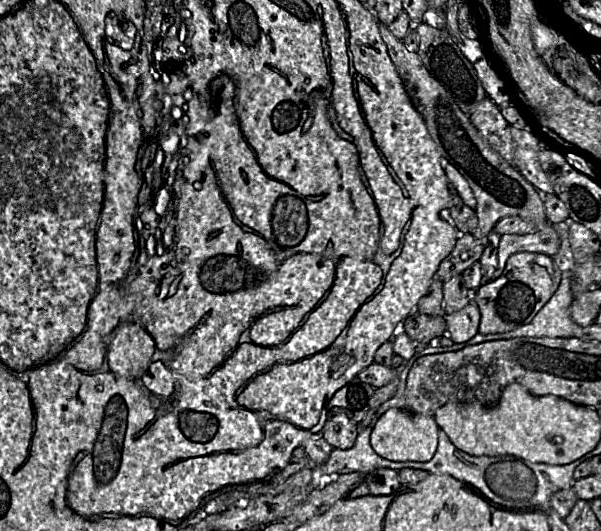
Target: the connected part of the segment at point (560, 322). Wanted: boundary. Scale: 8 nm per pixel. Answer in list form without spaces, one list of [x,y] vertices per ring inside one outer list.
[[[563,269],[562,279],[560,281],[559,287],[553,296],[549,299],[549,301],[540,309],[540,311],[535,315],[532,321],[529,324],[526,324],[517,329],[504,332],[504,333],[495,333],[495,334],[479,334],[477,333],[470,340],[463,343],[455,343],[452,346],[448,347],[439,347],[435,344],[433,345],[417,345],[417,351],[415,354],[406,361],[406,363],[415,362],[420,357],[431,354],[440,354],[447,352],[459,351],[465,347],[476,345],[479,343],[487,342],[487,341],[495,341],[495,340],[506,340],[518,337],[548,337],[548,338],[570,338],[574,337],[574,333],[579,331],[580,326],[578,326],[570,317],[570,306],[573,301],[573,294],[571,290],[572,279],[571,279],[571,271],[568,269]]]

